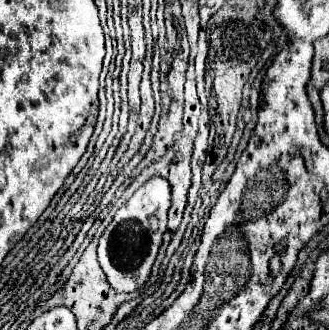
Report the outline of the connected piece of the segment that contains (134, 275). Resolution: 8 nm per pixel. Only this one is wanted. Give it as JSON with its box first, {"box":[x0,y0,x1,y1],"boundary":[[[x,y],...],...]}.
{"box":[98,177,170,293],"boundary":[[[164,177],[148,179],[130,199],[124,203],[110,225],[104,229],[98,241],[98,261],[104,269],[108,283],[122,293],[140,289],[150,277],[162,235],[166,231],[166,217],[170,209],[170,183]]]}

